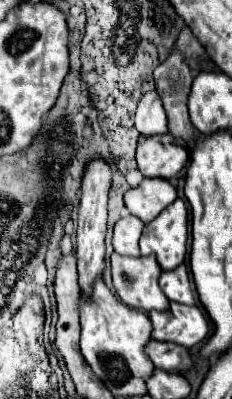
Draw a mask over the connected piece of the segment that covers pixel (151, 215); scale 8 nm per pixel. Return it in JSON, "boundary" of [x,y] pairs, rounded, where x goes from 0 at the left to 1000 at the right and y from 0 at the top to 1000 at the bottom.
{"boundary":[[[621,446],[595,471],[569,471],[534,486],[543,521],[621,556],[655,556],[759,496],[759,471],[698,446]]]}

